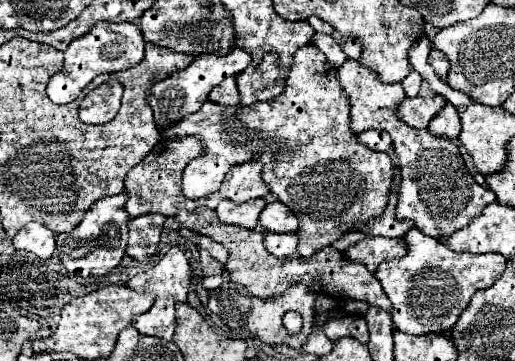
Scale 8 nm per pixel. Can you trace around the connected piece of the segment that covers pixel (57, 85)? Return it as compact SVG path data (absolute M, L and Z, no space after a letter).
M99 21L89 29L89 33L71 41L71 45L65 51L65 71L51 77L47 85L47 95L53 103L59 105L75 101L81 89L87 83L91 83L97 75L125 71L129 67L135 67L139 61L143 61L143 57L145 57L145 41L141 29L137 29L135 23Z

